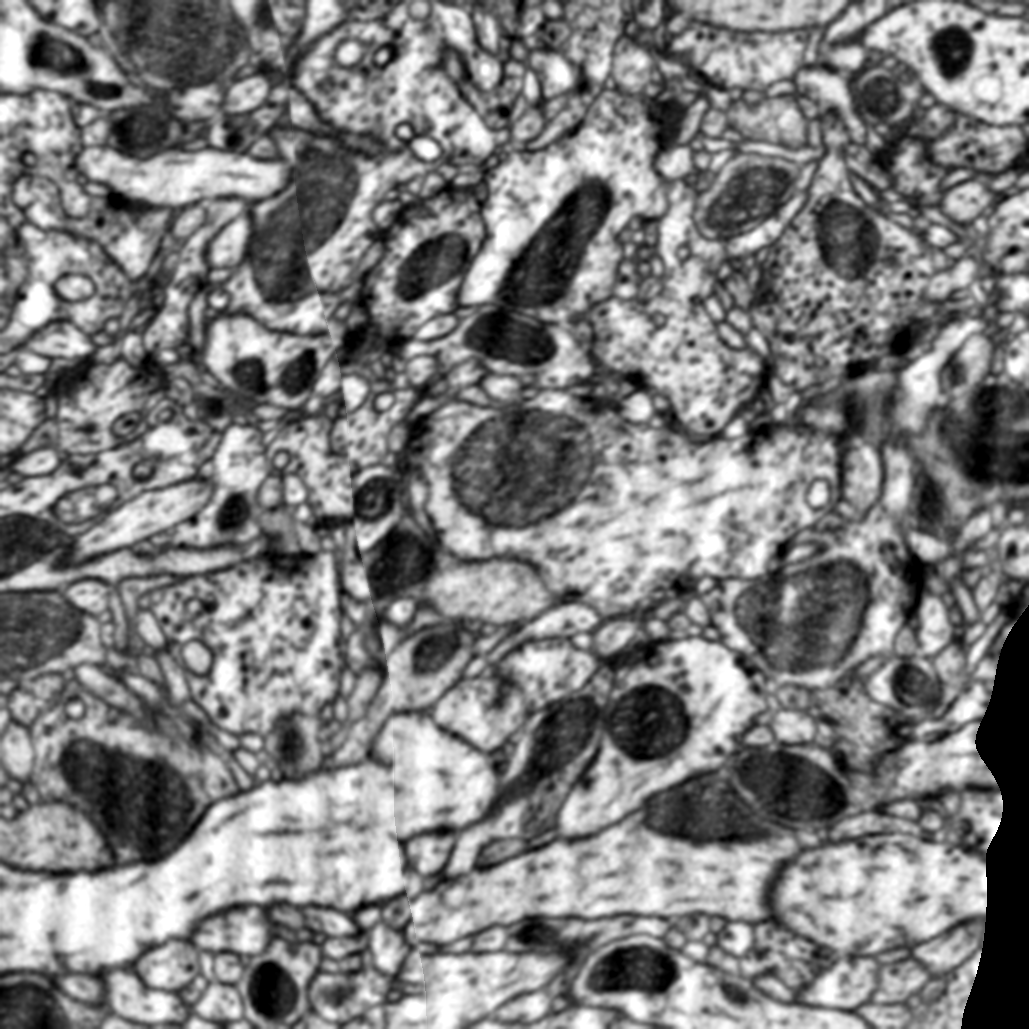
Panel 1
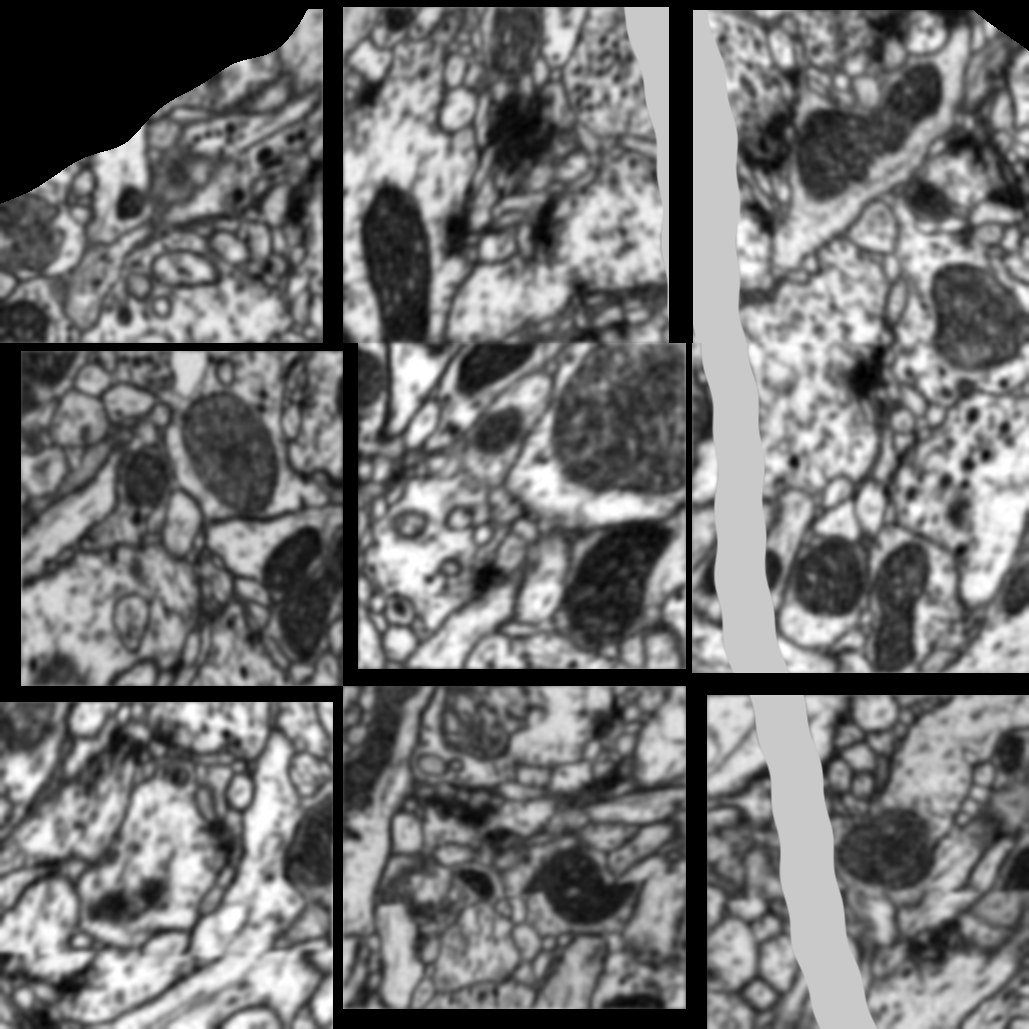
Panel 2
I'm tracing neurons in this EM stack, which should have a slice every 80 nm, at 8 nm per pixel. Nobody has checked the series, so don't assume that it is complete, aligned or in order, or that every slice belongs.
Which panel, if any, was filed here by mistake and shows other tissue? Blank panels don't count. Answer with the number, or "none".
none

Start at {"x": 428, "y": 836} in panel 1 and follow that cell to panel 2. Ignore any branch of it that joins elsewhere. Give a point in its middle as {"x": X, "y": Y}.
{"x": 874, "y": 706}

